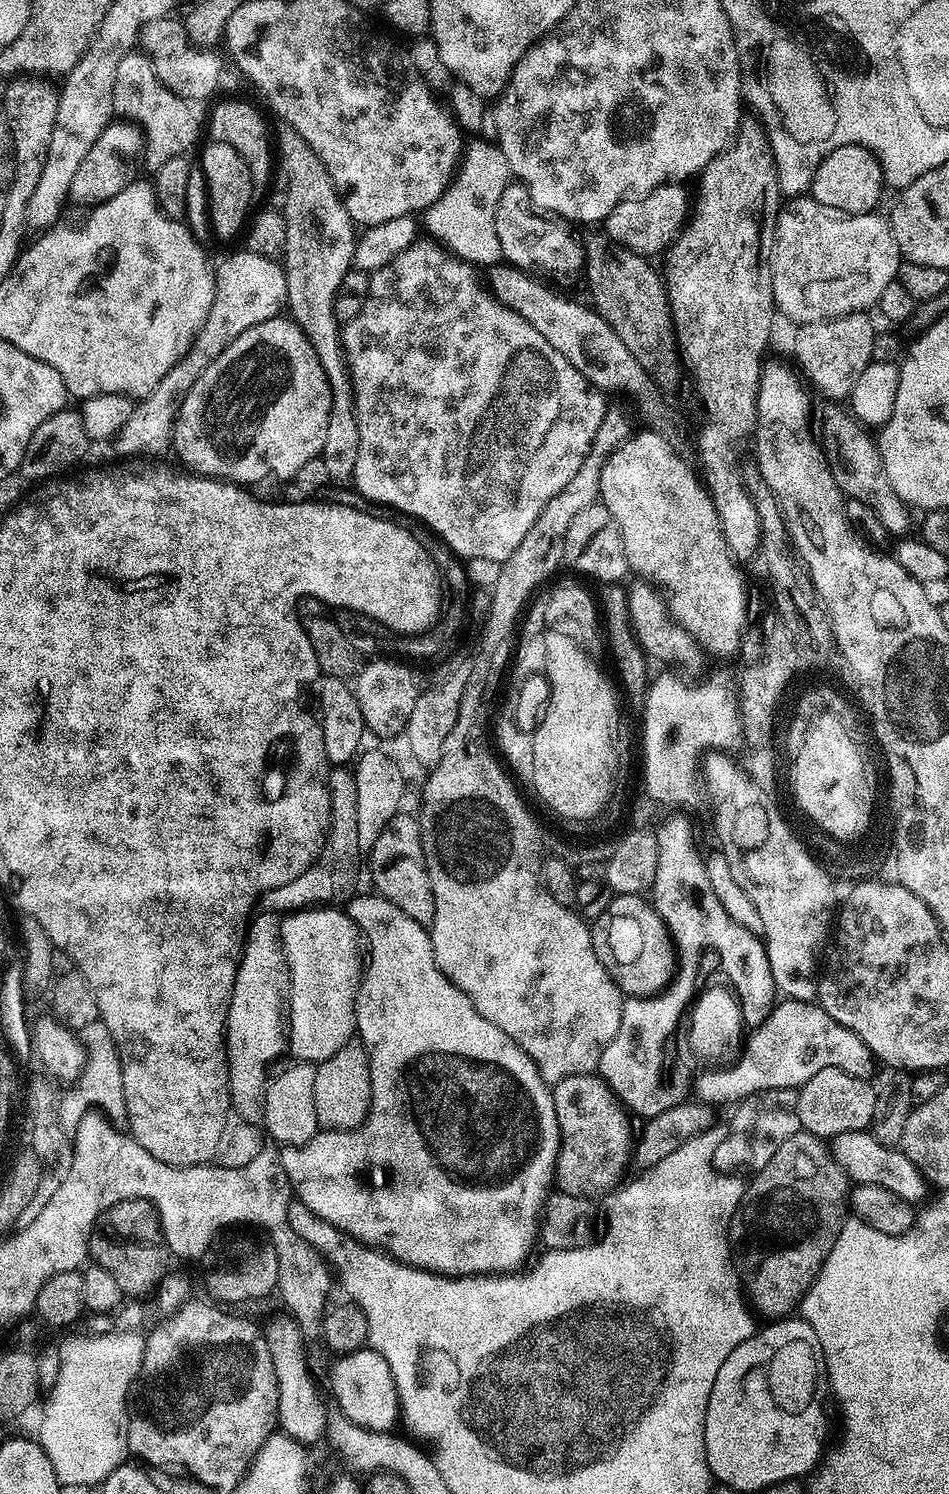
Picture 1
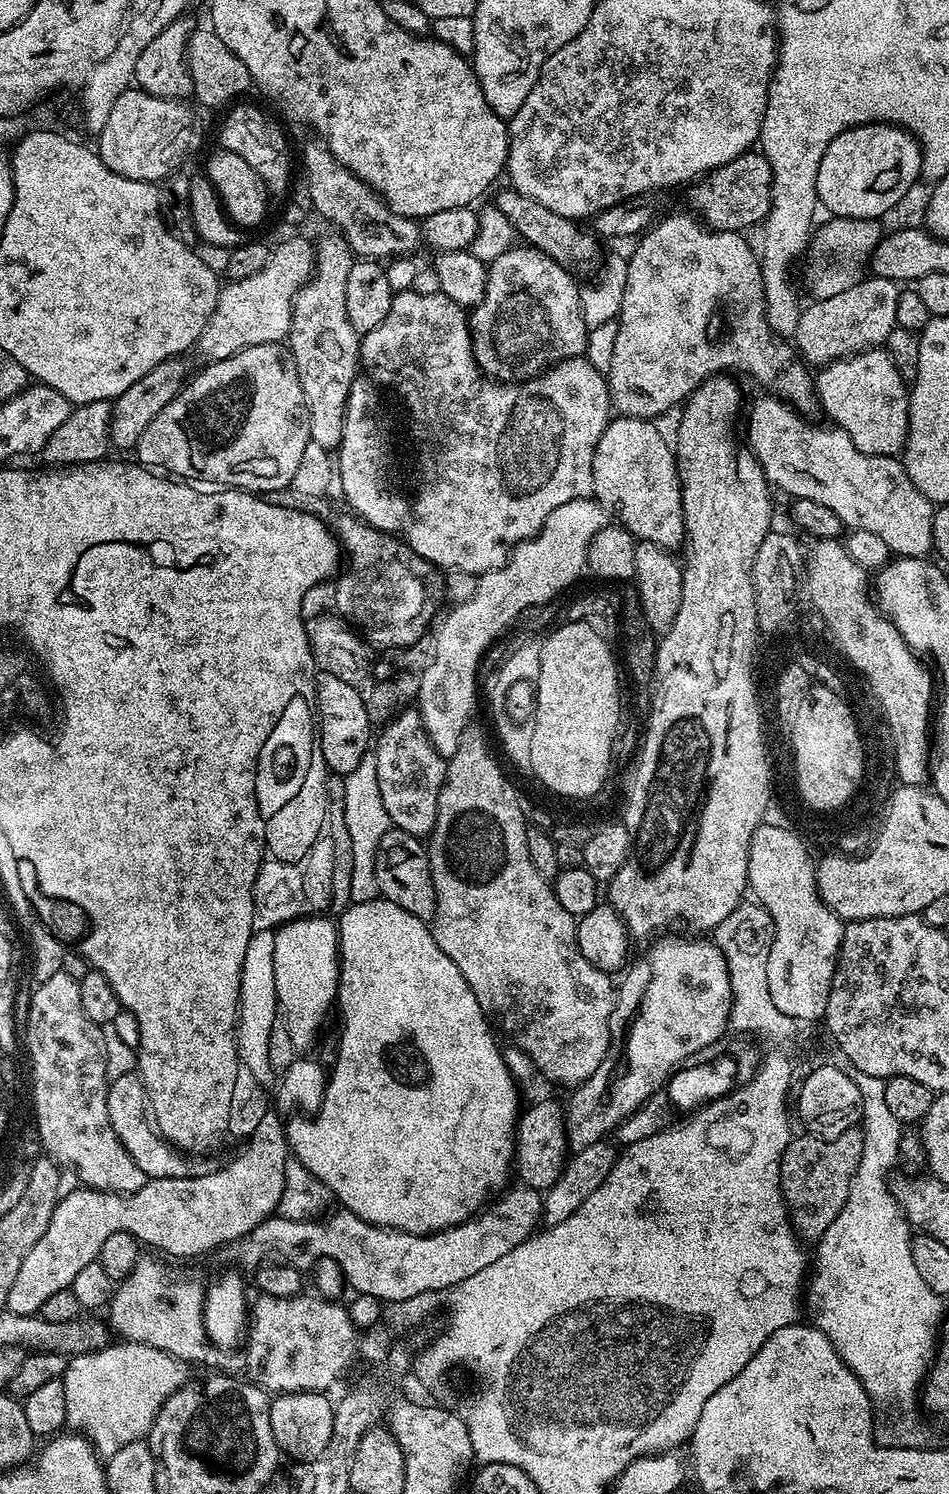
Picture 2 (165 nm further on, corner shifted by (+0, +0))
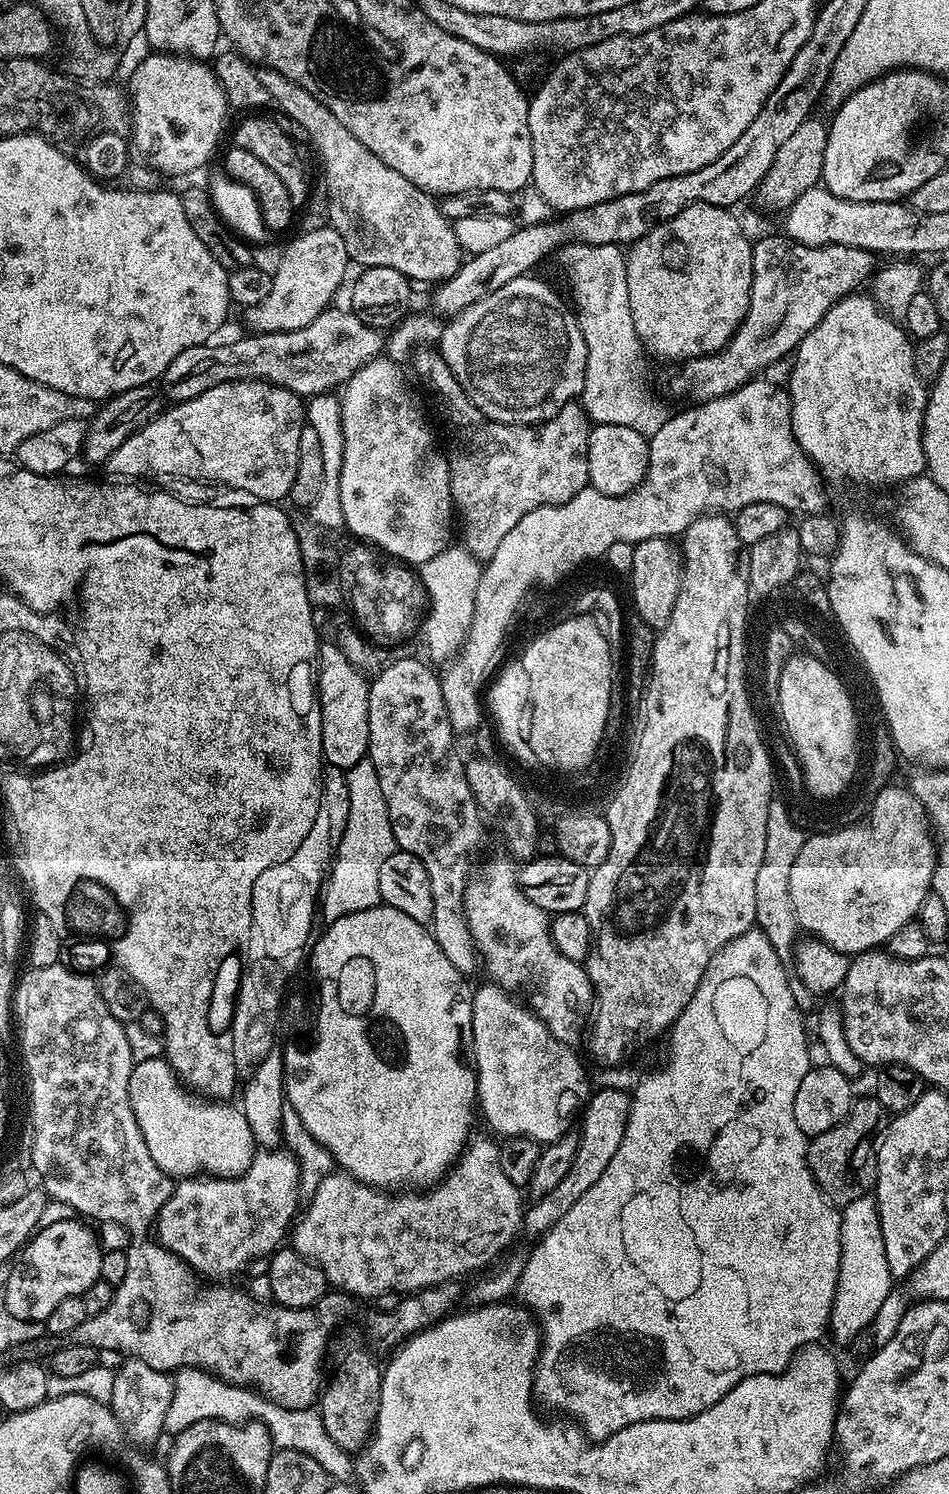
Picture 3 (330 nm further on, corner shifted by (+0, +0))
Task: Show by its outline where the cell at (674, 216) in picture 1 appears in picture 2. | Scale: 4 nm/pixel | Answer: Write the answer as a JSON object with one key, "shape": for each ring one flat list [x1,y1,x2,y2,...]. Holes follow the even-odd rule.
{"shape":[[749,150,738,158,732,159,720,168,707,173,706,178,695,181,688,189,689,208,699,216,699,219,713,231,742,232,754,224,759,225,767,219,769,208,772,205,772,168,763,153]]}

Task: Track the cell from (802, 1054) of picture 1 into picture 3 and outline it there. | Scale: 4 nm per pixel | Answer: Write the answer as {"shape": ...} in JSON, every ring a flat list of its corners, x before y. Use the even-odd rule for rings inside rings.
{"shape":[[600,1088,597,1092,595,1089,589,1095,578,1120,580,1141,574,1162,570,1162,570,1171,566,1173,566,1178,562,1178,562,1182,558,1182,558,1186,554,1186,554,1190,550,1190,550,1194,546,1194,546,1198,527,1205,522,1221,525,1233,528,1231,533,1238,539,1238,549,1232,560,1221,562,1214,566,1214,566,1210,570,1210,570,1206,574,1206,574,1202,578,1202,578,1198,582,1198,582,1194,586,1194,586,1190,598,1182,602,1170,610,1166,610,1158,618,1154,618,1146,622,1146,631,1109,631,1095,620,1088]]}

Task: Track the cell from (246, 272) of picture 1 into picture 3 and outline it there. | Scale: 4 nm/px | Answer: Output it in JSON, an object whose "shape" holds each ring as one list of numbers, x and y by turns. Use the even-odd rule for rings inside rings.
{"shape":[[330,226,301,231,299,235,285,246,280,261,274,267,270,294,266,294,258,306,243,309,242,316,253,333,302,330,302,326,310,326,310,322,314,322,314,318,335,301,332,299,350,269,346,242,342,242,338,230]]}

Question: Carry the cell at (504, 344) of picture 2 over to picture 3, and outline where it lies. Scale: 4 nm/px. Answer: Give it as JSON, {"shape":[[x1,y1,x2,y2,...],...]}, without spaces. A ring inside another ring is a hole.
{"shape":[[529,274,514,278,502,290,494,290,494,294,486,294,474,306,466,306,466,310,445,323,438,343,441,358,464,387,470,402,486,418,503,424,543,424,570,403,564,392,580,394,584,389,587,346,573,309,560,301,550,285,534,277]]}

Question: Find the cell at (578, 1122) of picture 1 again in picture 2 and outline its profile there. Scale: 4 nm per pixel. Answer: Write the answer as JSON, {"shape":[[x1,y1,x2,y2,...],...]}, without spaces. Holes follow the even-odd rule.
{"shape":[[540,1100,523,1109,516,1122,516,1155,514,1172,525,1188,547,1190,559,1178,569,1155,568,1135,564,1133,566,1108,556,1100]]}

